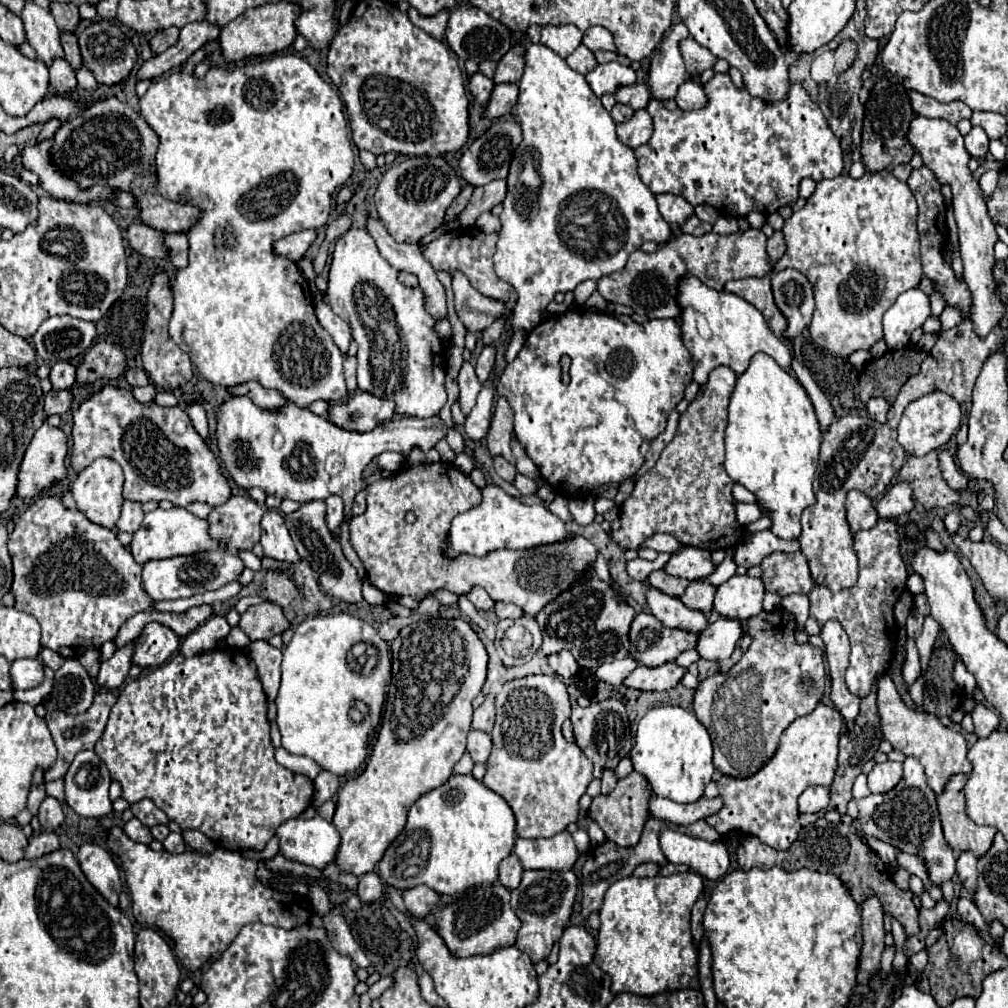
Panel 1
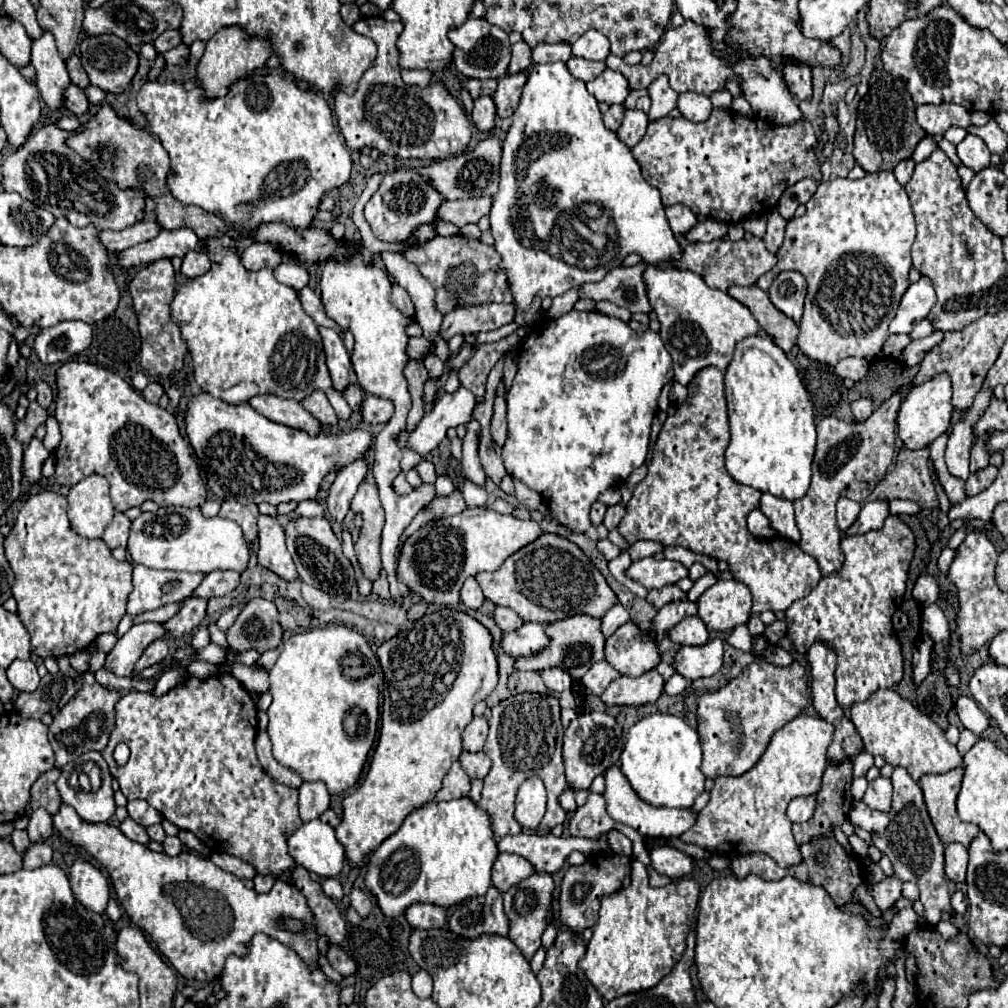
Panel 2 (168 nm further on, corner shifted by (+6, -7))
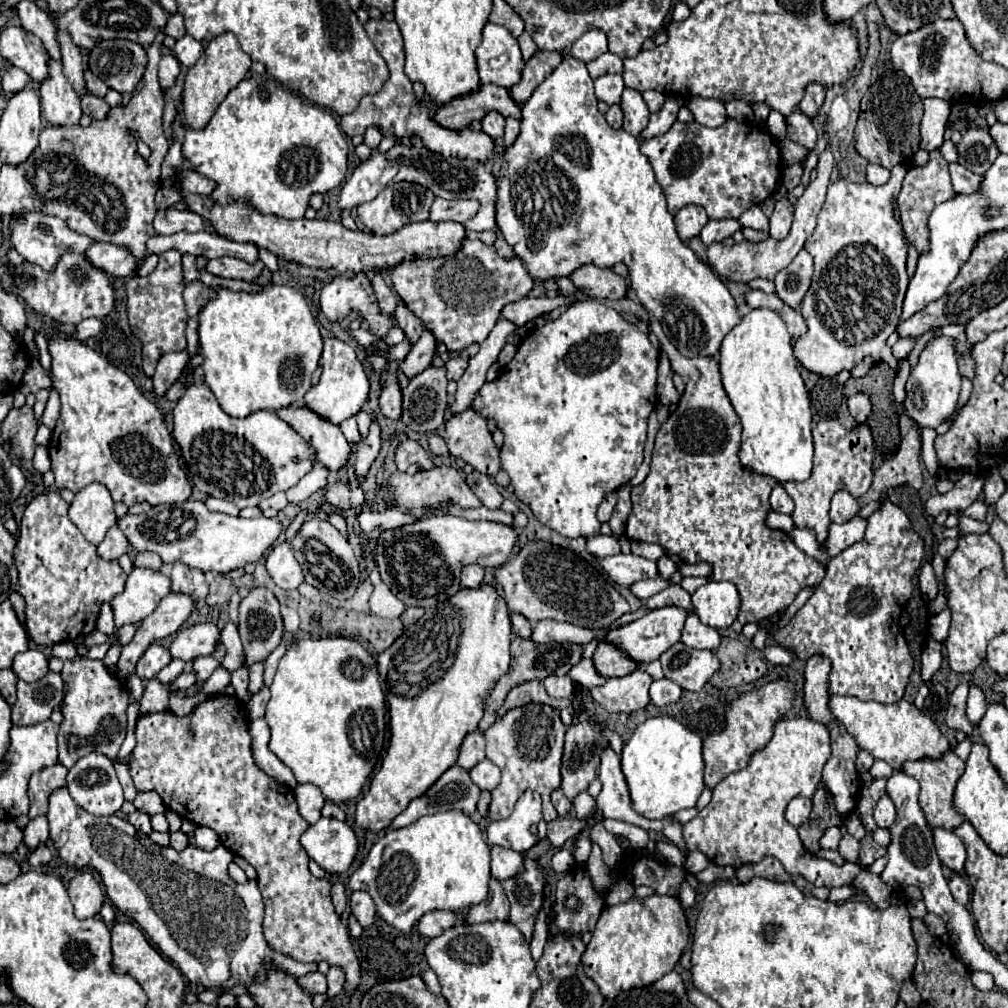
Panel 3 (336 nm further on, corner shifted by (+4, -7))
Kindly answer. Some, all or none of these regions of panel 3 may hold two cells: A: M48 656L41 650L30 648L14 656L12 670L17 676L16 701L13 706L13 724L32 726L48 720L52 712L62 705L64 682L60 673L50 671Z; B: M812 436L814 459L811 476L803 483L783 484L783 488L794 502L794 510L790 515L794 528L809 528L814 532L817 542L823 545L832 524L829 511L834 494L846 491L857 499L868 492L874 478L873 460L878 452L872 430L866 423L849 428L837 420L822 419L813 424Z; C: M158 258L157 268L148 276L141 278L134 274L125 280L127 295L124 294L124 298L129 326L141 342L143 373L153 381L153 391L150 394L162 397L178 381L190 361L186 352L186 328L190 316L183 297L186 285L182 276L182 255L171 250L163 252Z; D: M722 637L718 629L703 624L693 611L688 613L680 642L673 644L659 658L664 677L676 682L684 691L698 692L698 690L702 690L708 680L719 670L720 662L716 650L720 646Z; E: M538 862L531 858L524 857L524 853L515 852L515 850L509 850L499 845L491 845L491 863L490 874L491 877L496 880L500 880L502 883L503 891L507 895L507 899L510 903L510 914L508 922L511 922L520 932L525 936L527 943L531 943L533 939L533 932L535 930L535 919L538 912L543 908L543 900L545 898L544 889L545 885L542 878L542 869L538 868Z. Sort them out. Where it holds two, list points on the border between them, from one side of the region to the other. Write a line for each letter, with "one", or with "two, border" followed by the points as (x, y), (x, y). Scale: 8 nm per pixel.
A: two, border (49, 672), (32, 682), (22, 679), (18, 680)
B: one
C: two, border (185, 351), (164, 354), (156, 363), (152, 377)
D: two, border (680, 641), (689, 647), (713, 649), (715, 651)
E: two, border (525, 857), (524, 870), (501, 882)

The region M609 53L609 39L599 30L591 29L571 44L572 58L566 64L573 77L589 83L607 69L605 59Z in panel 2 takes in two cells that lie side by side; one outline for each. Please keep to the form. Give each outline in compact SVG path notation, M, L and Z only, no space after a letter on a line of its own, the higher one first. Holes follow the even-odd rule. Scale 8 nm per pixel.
M591 29L571 44L571 54L586 60L605 61L610 53L609 39L599 32Z
M576 56L569 58L566 64L573 77L586 83L595 80L607 69L605 61L586 60L586 58L577 58Z

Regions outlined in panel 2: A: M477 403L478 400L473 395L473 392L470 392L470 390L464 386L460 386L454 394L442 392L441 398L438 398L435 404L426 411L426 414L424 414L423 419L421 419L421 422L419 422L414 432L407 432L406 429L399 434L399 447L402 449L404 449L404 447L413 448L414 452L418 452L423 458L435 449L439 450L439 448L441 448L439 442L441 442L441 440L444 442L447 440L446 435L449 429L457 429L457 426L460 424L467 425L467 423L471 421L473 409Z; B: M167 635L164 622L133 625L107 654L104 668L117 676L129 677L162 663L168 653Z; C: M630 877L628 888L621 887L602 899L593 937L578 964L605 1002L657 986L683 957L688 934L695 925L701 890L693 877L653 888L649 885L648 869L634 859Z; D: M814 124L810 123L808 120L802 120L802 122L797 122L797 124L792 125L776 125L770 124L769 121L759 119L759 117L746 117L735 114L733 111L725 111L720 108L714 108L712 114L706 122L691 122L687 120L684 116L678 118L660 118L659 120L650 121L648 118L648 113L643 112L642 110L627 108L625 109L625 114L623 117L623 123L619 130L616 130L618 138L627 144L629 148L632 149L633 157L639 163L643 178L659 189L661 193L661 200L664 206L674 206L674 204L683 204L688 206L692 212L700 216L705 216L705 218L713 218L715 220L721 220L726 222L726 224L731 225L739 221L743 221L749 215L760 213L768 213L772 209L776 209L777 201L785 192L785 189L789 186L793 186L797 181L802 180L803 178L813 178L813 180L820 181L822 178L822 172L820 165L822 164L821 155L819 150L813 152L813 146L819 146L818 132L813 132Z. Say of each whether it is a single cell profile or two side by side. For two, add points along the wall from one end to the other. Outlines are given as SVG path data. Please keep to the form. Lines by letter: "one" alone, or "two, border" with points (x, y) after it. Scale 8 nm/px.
A: one
B: two, border (164, 638), (159, 637), (155, 639), (140, 654), (134, 663), (134, 672)
C: one
D: two, border (650, 121), (646, 125), (644, 133), (632, 148)

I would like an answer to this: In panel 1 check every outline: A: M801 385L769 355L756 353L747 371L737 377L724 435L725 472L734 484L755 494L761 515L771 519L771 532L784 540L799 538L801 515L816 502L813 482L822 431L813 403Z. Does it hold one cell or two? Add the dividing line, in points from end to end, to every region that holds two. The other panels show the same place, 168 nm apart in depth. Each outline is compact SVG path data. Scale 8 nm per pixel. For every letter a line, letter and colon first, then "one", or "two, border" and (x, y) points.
A: one

